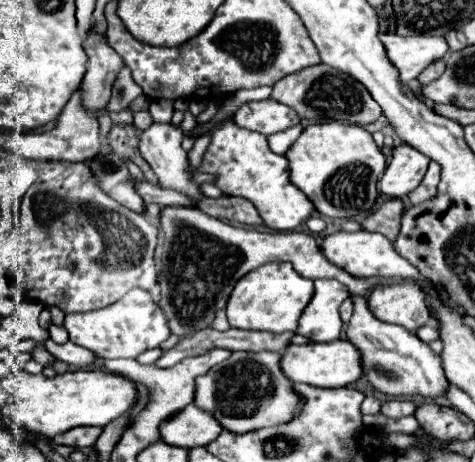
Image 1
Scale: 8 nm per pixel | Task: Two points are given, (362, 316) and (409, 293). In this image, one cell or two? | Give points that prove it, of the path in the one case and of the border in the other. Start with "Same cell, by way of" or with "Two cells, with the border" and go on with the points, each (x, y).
Two cells, with the border (368, 300), (372, 312), (380, 320), (388, 321), (390, 324), (399, 324), (410, 332), (416, 333)

